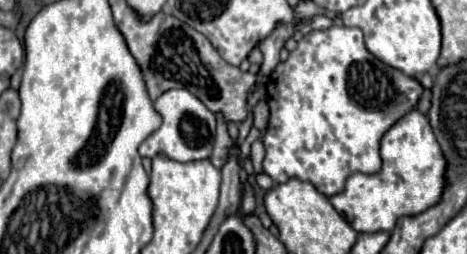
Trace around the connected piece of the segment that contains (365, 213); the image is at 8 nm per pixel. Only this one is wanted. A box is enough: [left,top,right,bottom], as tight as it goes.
[330,110,448,232]

